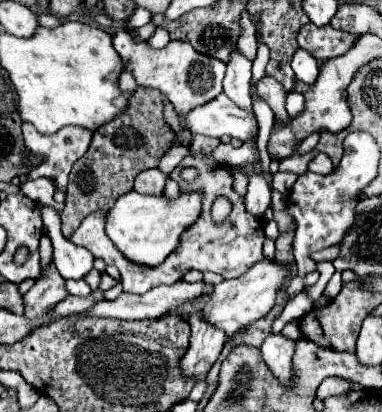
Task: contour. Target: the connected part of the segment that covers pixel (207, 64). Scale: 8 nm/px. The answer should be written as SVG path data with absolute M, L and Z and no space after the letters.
M120 28L114 32L114 48L124 62L124 68L134 74L138 86L156 88L168 96L168 100L172 102L174 112L178 116L180 128L188 128L184 124L184 116L192 108L206 104L208 100L214 100L222 92L226 64L216 58L208 58L204 54L198 54L188 42L186 44L184 42L170 42L162 50L150 50L150 46L146 42L132 40L130 32Z

